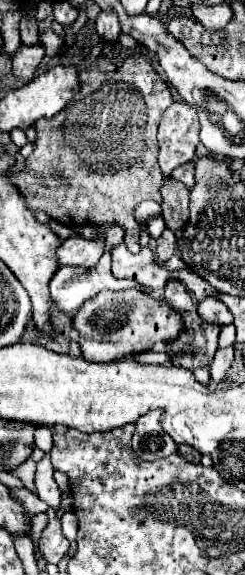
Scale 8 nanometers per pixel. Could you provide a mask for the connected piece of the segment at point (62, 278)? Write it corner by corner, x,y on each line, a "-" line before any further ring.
105,253
97,267
59,267
53,275
51,283
51,299
53,305
63,311
65,315
73,315
85,299
97,295
99,291
123,291
123,289
137,289
145,295
153,295
151,289
139,285
133,279
117,279
111,273
111,255

